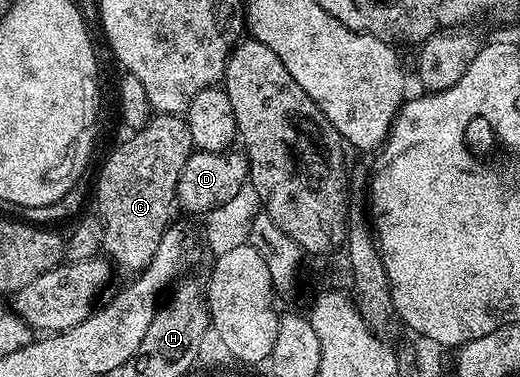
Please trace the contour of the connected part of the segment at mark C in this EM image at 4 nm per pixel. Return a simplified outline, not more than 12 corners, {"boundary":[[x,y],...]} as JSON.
{"boundary":[[151,115],[98,172],[102,246],[130,274],[171,227],[195,151]]}

